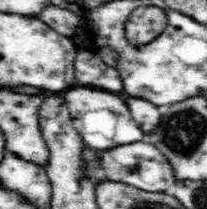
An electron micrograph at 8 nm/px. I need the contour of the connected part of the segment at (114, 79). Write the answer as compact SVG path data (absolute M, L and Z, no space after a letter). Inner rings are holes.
M83 49L75 58L76 86L97 86L97 89L111 90L121 94L123 81L117 68L101 61L96 53L90 49Z

